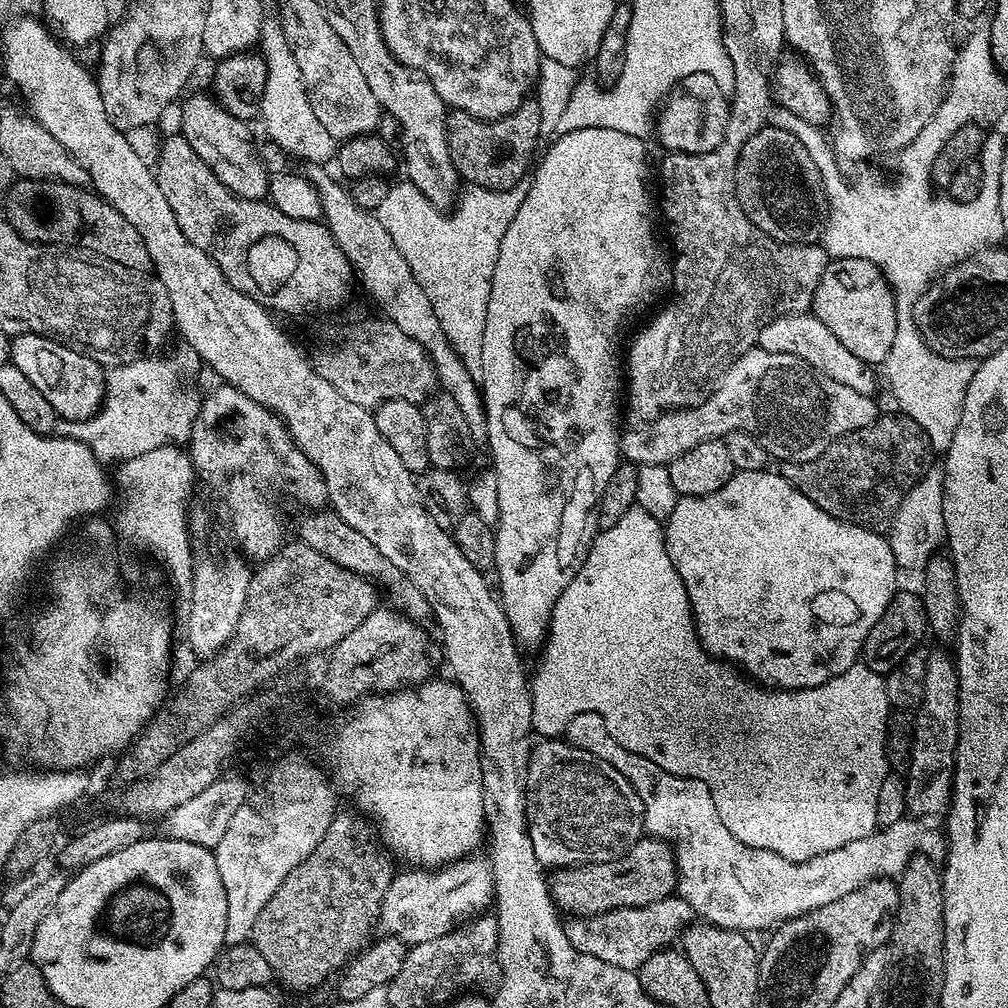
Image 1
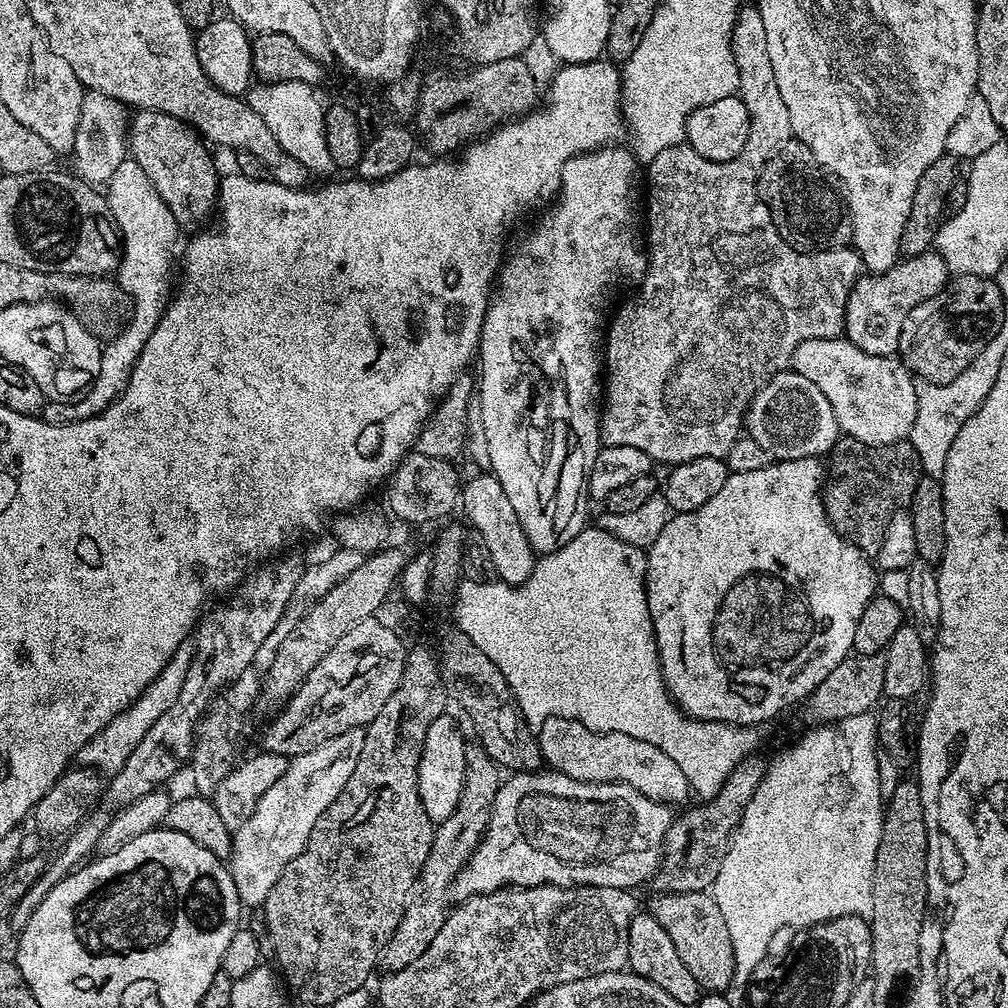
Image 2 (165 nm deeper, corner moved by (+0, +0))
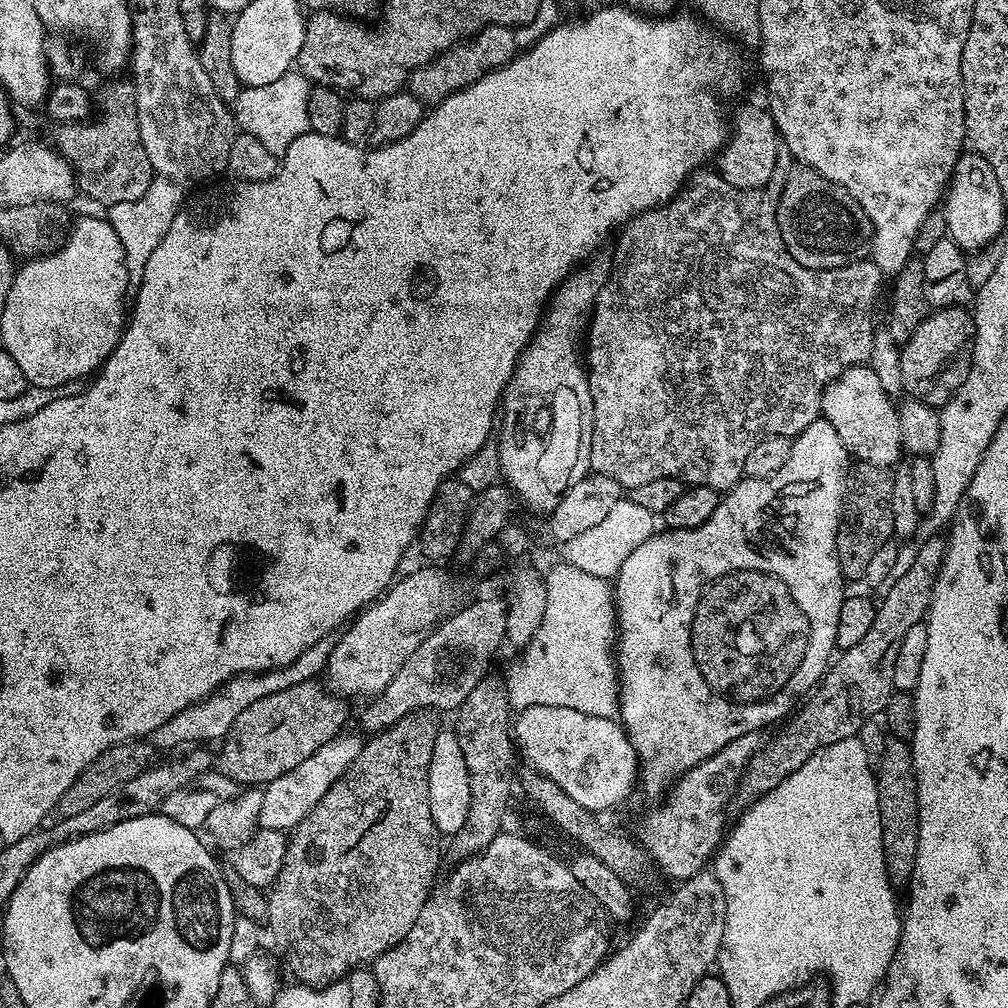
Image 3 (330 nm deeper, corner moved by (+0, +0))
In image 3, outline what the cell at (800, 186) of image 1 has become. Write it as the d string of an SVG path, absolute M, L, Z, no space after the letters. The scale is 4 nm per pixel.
M807 166L793 167L776 204L778 230L786 250L810 270L834 270L850 262L869 259L872 223L858 202L842 186Z

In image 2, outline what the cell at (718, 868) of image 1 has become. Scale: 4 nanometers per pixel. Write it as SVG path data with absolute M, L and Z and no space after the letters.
M551 716L542 722L538 739L544 764L570 778L629 784L634 786L634 790L646 794L646 798L669 806L683 805L683 800L690 796L682 766L678 766L670 754L662 754L658 746L650 746L650 742L642 742L639 738L630 738L630 734L595 732L577 720Z

